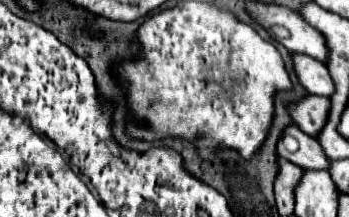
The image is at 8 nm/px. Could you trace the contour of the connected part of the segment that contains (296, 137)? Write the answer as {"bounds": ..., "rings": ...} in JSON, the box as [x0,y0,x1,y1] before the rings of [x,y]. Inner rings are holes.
{"bounds":[277,125,329,171],"rings":[[[291,125],[283,131],[279,145],[277,145],[277,153],[303,169],[329,171],[329,159],[325,157],[319,141],[305,135],[297,125]]]}

